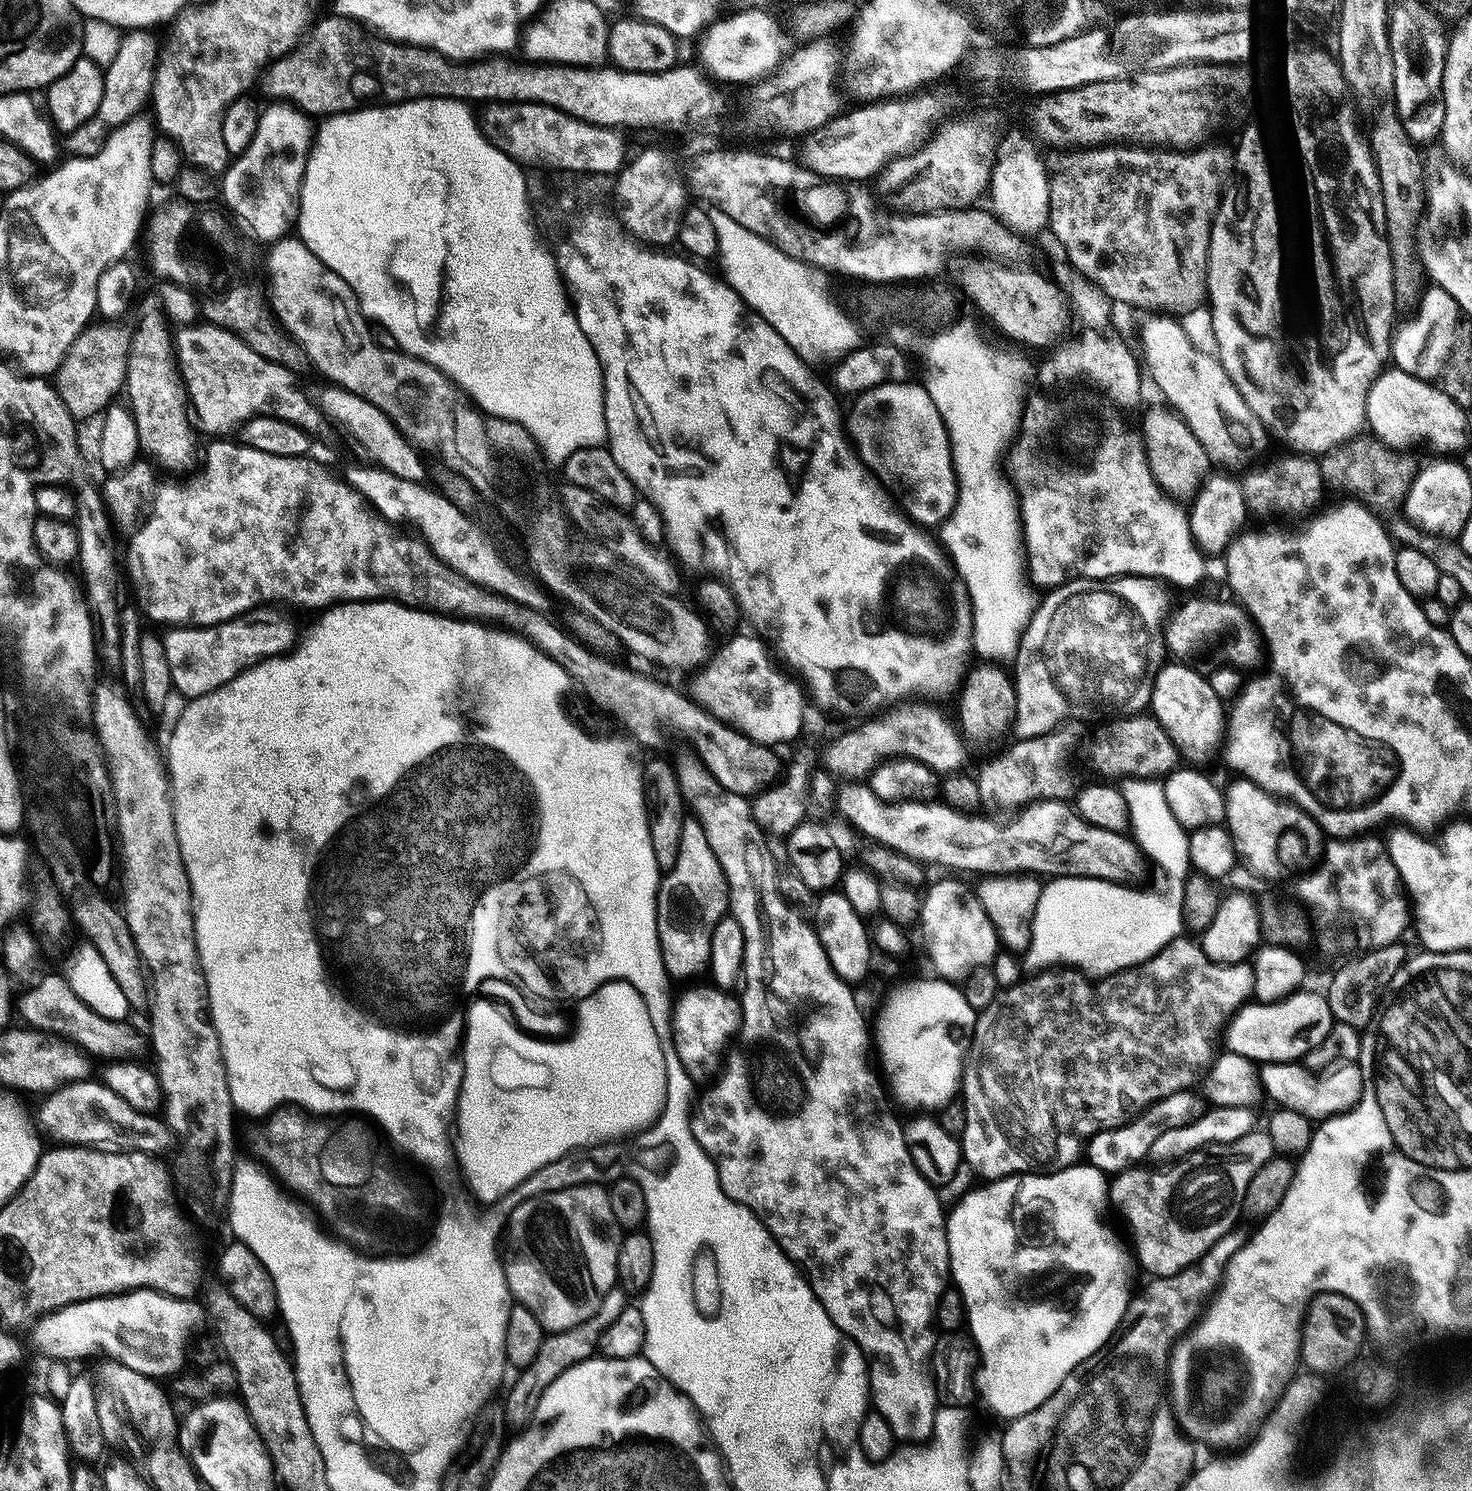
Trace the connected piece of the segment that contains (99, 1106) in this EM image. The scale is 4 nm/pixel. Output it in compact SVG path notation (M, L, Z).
M94 1079L74 1081L43 1097L40 1120L45 1130L56 1139L53 1141L64 1146L104 1146L107 1140L117 1140L120 1143L117 1145L149 1154L159 1153L159 1148L167 1146L163 1130L156 1128L155 1115L134 1114L122 1097L99 1079Z

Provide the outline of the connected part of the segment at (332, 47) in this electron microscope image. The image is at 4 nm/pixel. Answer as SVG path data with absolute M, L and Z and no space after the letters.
M332 14L321 17L313 25L306 39L265 69L262 85L264 84L272 98L291 102L310 116L339 115L353 109L352 93L356 91L357 81L352 79L352 64L348 64L348 36L352 36L352 32L344 32L344 40L340 40L340 24L332 24Z

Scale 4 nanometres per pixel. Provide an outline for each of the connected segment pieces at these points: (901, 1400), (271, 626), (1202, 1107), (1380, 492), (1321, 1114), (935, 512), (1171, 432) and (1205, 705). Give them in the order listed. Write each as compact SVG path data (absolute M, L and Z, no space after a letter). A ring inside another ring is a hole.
M684 754L675 761L674 767L676 769L676 778L680 783L680 793L684 795L684 803L686 805L687 811L697 820L702 826L702 831L706 833L706 839L710 842L710 850L714 850L714 858L718 858L718 866L722 866L722 874L726 878L728 883L728 892L762 892L762 894L728 894L728 906L731 915L736 917L737 922L742 926L742 934L744 935L744 975L742 977L742 991L739 993L738 999L740 1001L740 1031L738 1033L738 1040L744 1043L744 1056L736 1056L732 1061L727 1061L726 1067L723 1069L722 1075L715 1081L716 1085L705 1094L700 1100L700 1109L693 1111L690 1116L690 1123L692 1125L692 1133L694 1134L696 1141L706 1150L706 1154L713 1163L716 1164L716 1173L718 1174L718 1182L722 1186L722 1190L727 1194L731 1200L738 1202L742 1206L746 1206L753 1212L758 1219L762 1221L764 1225L770 1230L770 1234L775 1240L780 1241L780 1249L783 1250L789 1258L792 1259L793 1264L799 1266L806 1273L808 1277L808 1284L814 1290L814 1294L819 1301L822 1302L824 1307L825 1316L829 1316L834 1322L834 1326L838 1326L838 1330L842 1330L845 1336L849 1336L851 1340L858 1345L862 1351L864 1351L865 1357L870 1358L870 1367L868 1370L868 1387L870 1391L870 1404L871 1407L878 1414L882 1414L882 1418L886 1418L886 1422L890 1422L890 1430L896 1435L897 1441L900 1442L924 1442L927 1441L928 1437L932 1434L932 1427L934 1426L934 1418L938 1411L938 1403L936 1404L936 1380L932 1377L932 1351L936 1348L936 1332L938 1333L936 1308L939 1306L940 1297L945 1292L945 1289L949 1287L950 1284L950 1273L948 1270L948 1229L946 1227L946 1208L945 1205L941 1204L939 1200L939 1194L937 1189L930 1183L926 1178L919 1173L918 1167L911 1160L910 1152L906 1148L906 1141L903 1137L904 1124L901 1121L896 1121L896 1116L894 1113L888 1109L888 1104L884 1101L884 1092L886 1096L886 1088L882 1083L881 1077L878 1075L876 1077L876 1072L874 1069L868 1065L868 1040L870 1044L870 1028L864 1025L864 1016L860 1013L860 1004L856 1001L856 996L854 993L853 985L847 984L839 974L834 970L834 966L830 966L830 958L826 958L826 950L822 950L820 945L820 938L816 934L816 929L811 923L806 924L802 917L799 916L797 909L793 905L789 904L787 900L784 900L778 894L778 886L776 885L776 867L772 861L772 855L768 849L768 840L766 839L765 832L760 829L752 818L752 810L749 801L745 797L739 796L736 793L731 793L725 786L722 786L718 782L718 778L714 776L711 769L706 767L702 774L699 771L692 772L692 769L687 769L688 763L692 763L694 759L697 758L692 754ZM764 900L764 908L766 908L766 918L764 922L766 924L760 924L760 910L756 910L760 906L760 902Z
M253 610L244 613L243 616L235 616L232 620L223 620L220 624L176 626L165 631L162 637L165 644L165 656L172 675L173 689L177 693L180 691L184 698L201 696L207 692L213 692L216 688L221 688L223 684L233 680L239 672L245 672L262 660L269 660L272 656L283 656L291 652L298 643L296 624L290 617L272 611L276 610Z
M1185 1090L1175 1092L1158 1102L1154 1102L1143 1112L1131 1117L1127 1122L1119 1124L1117 1128L1104 1128L1101 1132L1095 1132L1087 1141L1087 1163L1093 1164L1105 1174L1125 1172L1127 1168L1137 1167L1147 1157L1150 1150L1150 1142L1158 1138L1166 1130L1174 1126L1186 1126L1193 1124L1199 1116L1206 1111L1206 1100L1203 1095L1195 1096L1195 1091Z
M1357 434L1345 444L1332 448L1319 457L1320 473L1329 489L1345 492L1345 497L1365 504L1377 513L1392 512L1401 507L1414 482L1418 463L1408 450L1401 450L1391 443L1376 439L1375 435Z
M1300 1062L1286 1064L1265 1063L1259 1069L1263 1091L1277 1100L1281 1108L1292 1108L1301 1112L1313 1122L1323 1122L1332 1116L1348 1112L1362 1099L1364 1079L1359 1063L1341 1062L1331 1070L1321 1074L1319 1071L1304 1067Z
M883 382L865 389L855 397L852 413L846 416L846 432L859 457L867 468L872 469L885 485L897 488L908 503L907 515L921 525L939 525L950 511L954 499L956 477L951 470L948 435L944 430L938 410L924 389L923 383Z
M1152 408L1144 416L1144 459L1165 497L1176 502L1188 502L1209 475L1210 461L1206 450L1202 450L1202 442L1198 442L1198 438L1194 438L1194 434L1188 429L1188 423L1181 420L1175 411L1165 408Z
M1184 662L1171 663L1165 663L1160 668L1165 667L1157 674L1156 681L1155 676L1151 681L1153 684L1150 712L1170 738L1177 753L1183 759L1185 756L1189 765L1204 766L1200 764L1214 759L1219 748L1221 751L1222 741L1226 736L1226 708L1211 688L1207 675L1199 676L1194 669L1188 668L1192 666Z

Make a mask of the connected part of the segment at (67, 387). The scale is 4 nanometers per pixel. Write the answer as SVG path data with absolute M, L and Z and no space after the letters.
M116 322L100 323L93 323L80 333L54 373L56 393L74 418L99 417L117 399L119 392L121 395L128 379L129 329L119 328Z

